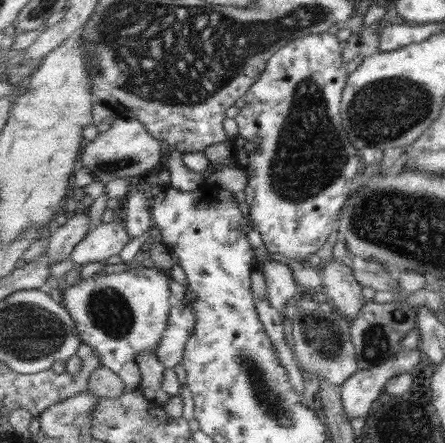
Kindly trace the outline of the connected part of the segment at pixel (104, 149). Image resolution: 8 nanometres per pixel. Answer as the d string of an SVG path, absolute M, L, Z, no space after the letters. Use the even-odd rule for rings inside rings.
M114 117L110 129L100 133L97 139L85 145L81 161L83 166L95 172L97 181L101 183L115 178L136 180L147 171L155 169L159 163L163 163L163 143L147 130L141 120Z

